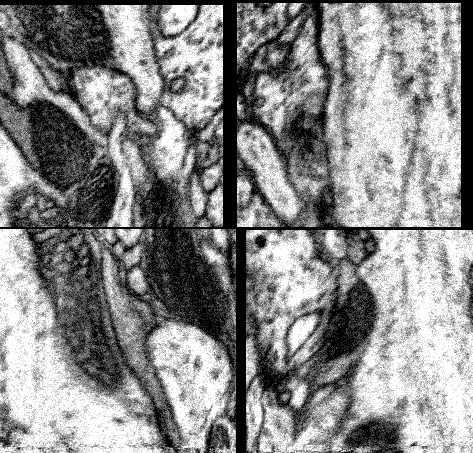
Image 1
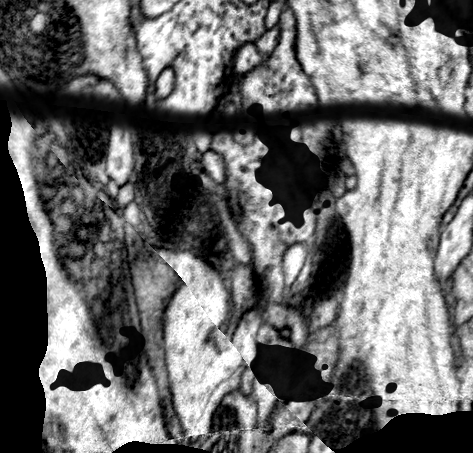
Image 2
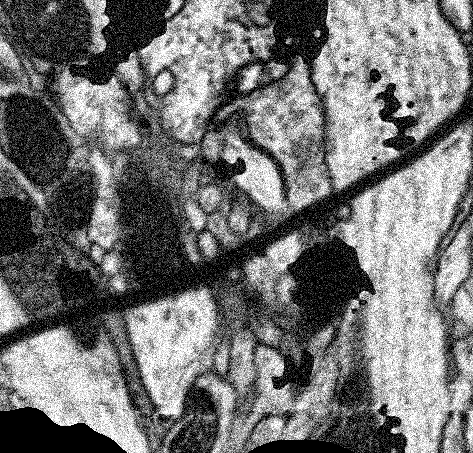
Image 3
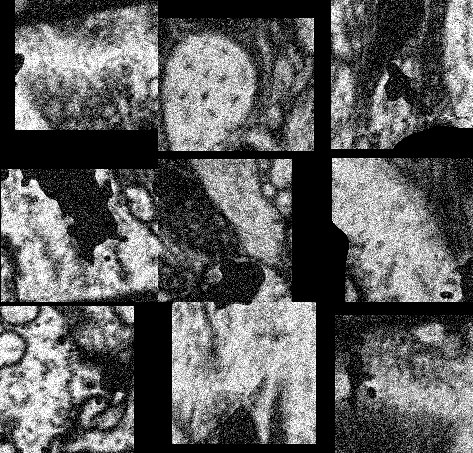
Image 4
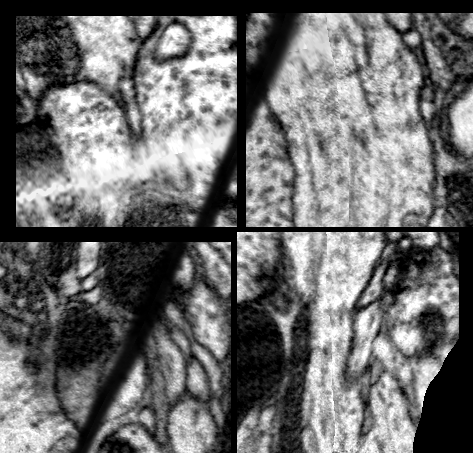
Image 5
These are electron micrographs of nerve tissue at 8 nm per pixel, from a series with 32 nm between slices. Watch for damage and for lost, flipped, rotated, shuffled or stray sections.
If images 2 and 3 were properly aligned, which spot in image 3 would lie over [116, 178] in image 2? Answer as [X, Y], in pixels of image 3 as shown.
[99, 243]

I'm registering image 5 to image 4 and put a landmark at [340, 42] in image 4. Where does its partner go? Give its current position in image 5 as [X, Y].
[198, 387]

